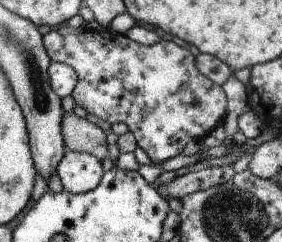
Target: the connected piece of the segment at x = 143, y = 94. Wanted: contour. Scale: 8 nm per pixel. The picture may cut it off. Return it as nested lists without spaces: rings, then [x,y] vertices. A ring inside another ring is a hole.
[[[63,23],[49,29],[42,36],[42,43],[51,63],[65,63],[75,71],[75,88],[70,95],[76,106],[109,124],[123,122],[152,164],[160,164],[163,160],[179,155],[190,141],[201,140],[223,123],[226,113],[223,89],[195,69],[198,59],[194,58],[194,51],[175,39],[161,39],[147,46],[137,44],[125,34],[110,28],[76,30]]]

